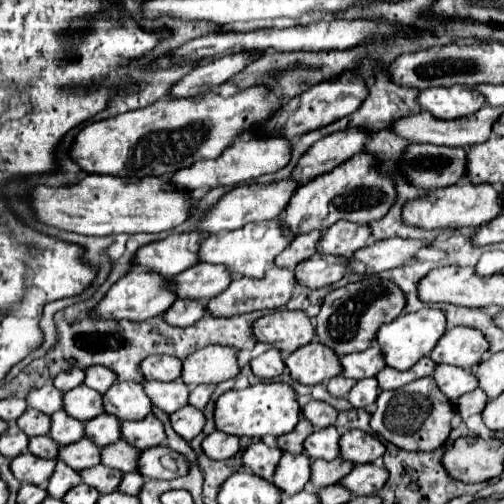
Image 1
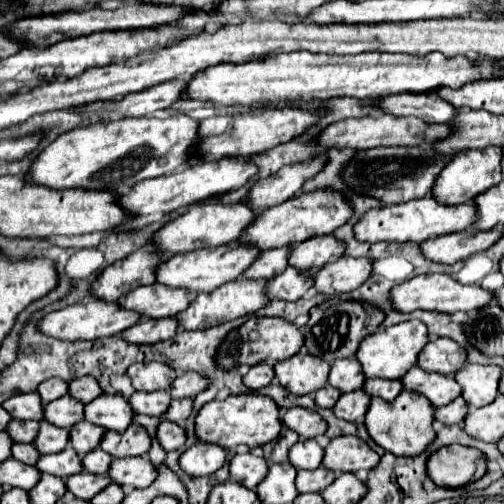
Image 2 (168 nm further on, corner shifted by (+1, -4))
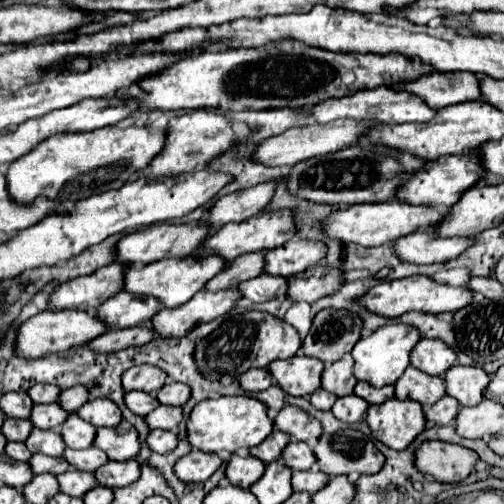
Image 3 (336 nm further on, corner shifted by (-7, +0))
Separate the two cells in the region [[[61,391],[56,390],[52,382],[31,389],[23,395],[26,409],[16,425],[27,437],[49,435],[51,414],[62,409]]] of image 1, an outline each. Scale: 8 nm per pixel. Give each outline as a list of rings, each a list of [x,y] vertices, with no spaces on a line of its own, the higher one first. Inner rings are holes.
[[[52,382],[31,389],[27,395],[23,395],[26,407],[39,410],[39,412],[50,417],[51,414],[62,409],[62,396],[63,393],[56,390]]]
[[[26,407],[25,412],[17,418],[16,425],[27,437],[49,435],[50,416]]]

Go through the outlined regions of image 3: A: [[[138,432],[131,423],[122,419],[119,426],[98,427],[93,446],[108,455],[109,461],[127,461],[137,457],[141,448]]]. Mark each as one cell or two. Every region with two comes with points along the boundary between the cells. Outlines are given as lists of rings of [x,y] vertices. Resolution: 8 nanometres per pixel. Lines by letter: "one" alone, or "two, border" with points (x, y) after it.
A: one

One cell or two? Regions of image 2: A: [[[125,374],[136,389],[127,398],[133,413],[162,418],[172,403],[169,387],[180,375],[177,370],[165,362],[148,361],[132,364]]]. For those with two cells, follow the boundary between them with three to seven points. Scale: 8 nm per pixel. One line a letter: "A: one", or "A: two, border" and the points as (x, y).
A: two, border (136, 391), (159, 389), (166, 389), (168, 391)

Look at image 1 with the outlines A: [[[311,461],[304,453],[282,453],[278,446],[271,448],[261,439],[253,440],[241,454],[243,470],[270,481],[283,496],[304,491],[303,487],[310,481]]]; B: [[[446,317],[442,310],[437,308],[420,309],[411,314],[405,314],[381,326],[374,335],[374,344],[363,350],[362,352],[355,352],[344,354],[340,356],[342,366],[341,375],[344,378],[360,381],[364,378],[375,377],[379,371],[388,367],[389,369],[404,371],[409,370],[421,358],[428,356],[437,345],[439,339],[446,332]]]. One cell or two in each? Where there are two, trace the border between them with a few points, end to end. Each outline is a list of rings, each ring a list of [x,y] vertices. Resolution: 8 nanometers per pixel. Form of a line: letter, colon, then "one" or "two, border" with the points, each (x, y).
A: two, border (282, 453), (277, 460), (276, 468), (269, 478), (270, 480)
B: two, border (375, 341), (381, 354), (381, 359), (386, 366)

